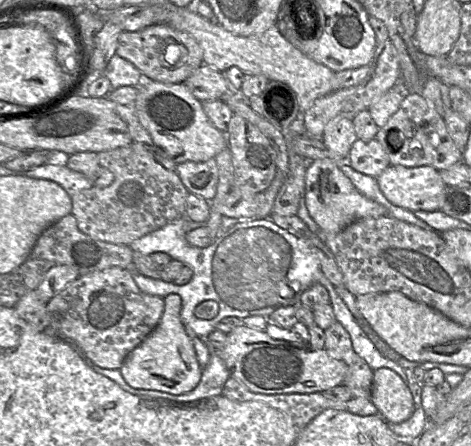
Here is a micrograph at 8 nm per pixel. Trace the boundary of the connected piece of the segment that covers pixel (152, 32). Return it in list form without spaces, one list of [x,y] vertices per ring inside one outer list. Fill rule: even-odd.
[[[154,24],[139,31],[123,31],[118,39],[116,53],[131,62],[144,76],[165,84],[183,83],[203,62],[203,51],[198,42],[188,33],[166,24]],[[164,47],[172,47],[170,59],[162,57]]]

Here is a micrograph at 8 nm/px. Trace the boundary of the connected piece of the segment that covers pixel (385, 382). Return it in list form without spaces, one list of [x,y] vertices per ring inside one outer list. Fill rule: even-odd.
[[[389,368],[374,371],[370,399],[380,416],[391,423],[408,420],[416,408],[408,384]]]

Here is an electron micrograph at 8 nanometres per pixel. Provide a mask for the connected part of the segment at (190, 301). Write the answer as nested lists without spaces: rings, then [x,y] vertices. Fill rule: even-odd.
[[[270,217],[254,220],[239,220],[237,224],[228,230],[220,230],[214,241],[207,247],[199,248],[192,246],[186,240],[185,220],[179,218],[162,228],[155,230],[133,241],[130,248],[133,252],[151,255],[154,252],[165,252],[172,259],[181,261],[190,266],[193,271],[191,280],[184,285],[174,282],[165,282],[153,279],[141,273],[133,272],[133,279],[138,288],[149,295],[165,298],[169,294],[178,294],[181,297],[180,318],[184,326],[190,327],[195,334],[208,345],[208,335],[216,329],[216,324],[225,317],[245,318],[248,316],[268,317],[276,309],[286,306],[301,304],[301,294],[315,283],[323,285],[327,290],[332,290],[336,298],[340,298],[337,288],[324,275],[321,270],[319,259],[308,246],[295,235],[279,227]],[[211,300],[218,305],[218,312],[212,319],[202,319],[195,315],[194,310],[201,302]]]

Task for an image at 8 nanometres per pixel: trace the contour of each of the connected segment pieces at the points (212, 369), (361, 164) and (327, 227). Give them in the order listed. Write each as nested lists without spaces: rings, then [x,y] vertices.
[[[210,348],[210,359],[202,369],[198,385],[184,394],[170,394],[158,390],[133,388],[133,394],[151,399],[166,399],[175,402],[193,402],[222,394],[223,387],[230,377],[230,373],[217,351]]]
[[[358,138],[353,143],[346,161],[354,170],[375,178],[390,165],[387,154],[376,138]]]
[[[331,159],[309,161],[305,175],[305,205],[321,232],[338,233],[356,220],[389,216],[388,210],[365,197],[340,169],[340,163]]]

